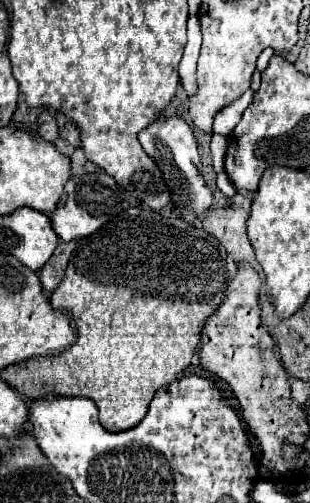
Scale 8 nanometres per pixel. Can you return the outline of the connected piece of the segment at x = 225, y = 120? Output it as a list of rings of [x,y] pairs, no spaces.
[[[247,89],[237,101],[233,101],[231,105],[227,105],[225,109],[221,109],[217,115],[215,115],[215,123],[213,123],[213,133],[219,133],[219,135],[229,135],[231,129],[239,123],[243,111],[249,107],[251,99],[253,99],[255,91],[253,89]]]

